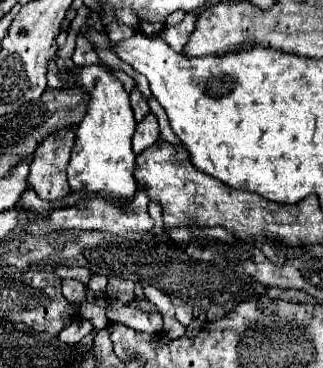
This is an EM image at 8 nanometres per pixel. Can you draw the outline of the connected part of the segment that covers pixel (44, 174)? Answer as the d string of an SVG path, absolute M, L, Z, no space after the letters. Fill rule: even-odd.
M63 128L63 132L53 134L35 150L27 186L35 190L41 200L57 202L69 194L65 168L73 150L73 142L75 134L71 128Z

